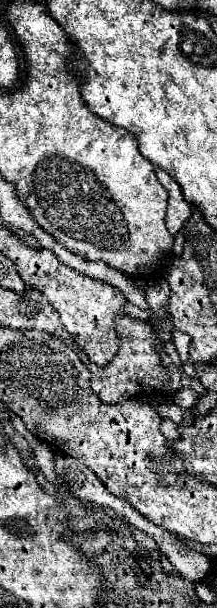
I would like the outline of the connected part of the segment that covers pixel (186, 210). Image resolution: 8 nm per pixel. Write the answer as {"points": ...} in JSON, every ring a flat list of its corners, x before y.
{"points":[[155,169,157,173,157,181,161,181,161,185,167,189,167,217,165,217,165,223,167,223,167,231,171,235,177,235,177,231,183,227,183,223,191,217,191,207,189,203,183,199,183,193,181,193,181,187,175,183,173,177,169,177,163,169]]}

